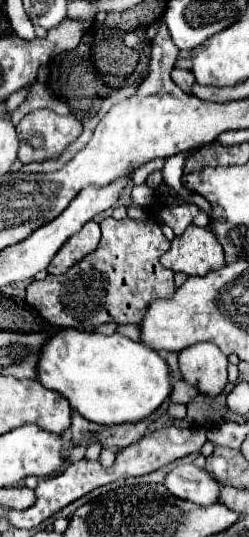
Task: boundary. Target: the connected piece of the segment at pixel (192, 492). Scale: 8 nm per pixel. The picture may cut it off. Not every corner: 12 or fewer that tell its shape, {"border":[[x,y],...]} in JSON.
{"border":[[177,465],[163,485],[201,507],[217,501],[217,481],[195,465]]}

